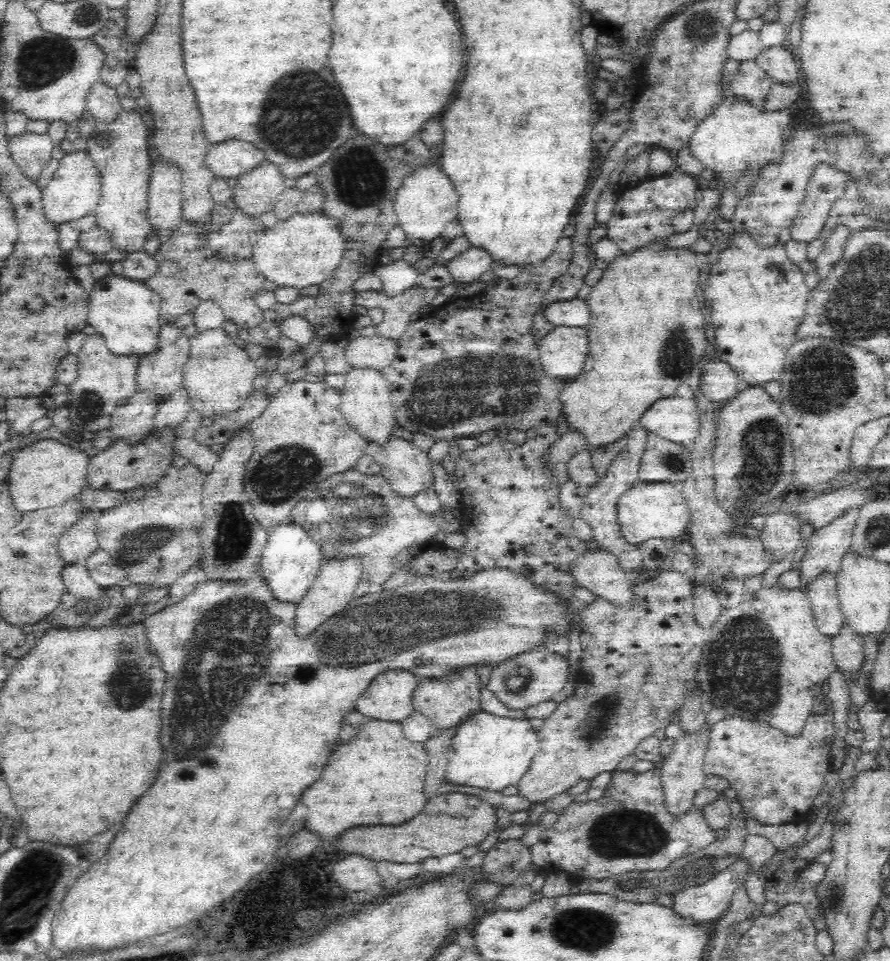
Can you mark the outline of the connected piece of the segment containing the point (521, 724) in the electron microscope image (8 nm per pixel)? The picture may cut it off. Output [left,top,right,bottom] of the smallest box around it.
[445,712,540,792]

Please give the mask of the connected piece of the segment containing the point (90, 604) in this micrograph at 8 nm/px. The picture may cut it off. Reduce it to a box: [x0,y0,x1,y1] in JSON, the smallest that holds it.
[61,563,111,613]

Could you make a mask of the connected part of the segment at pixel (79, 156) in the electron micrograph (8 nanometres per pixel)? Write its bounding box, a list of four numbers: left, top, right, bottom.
[41,150,100,224]

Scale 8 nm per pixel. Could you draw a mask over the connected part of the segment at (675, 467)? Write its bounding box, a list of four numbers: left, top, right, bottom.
[639,431,693,483]

